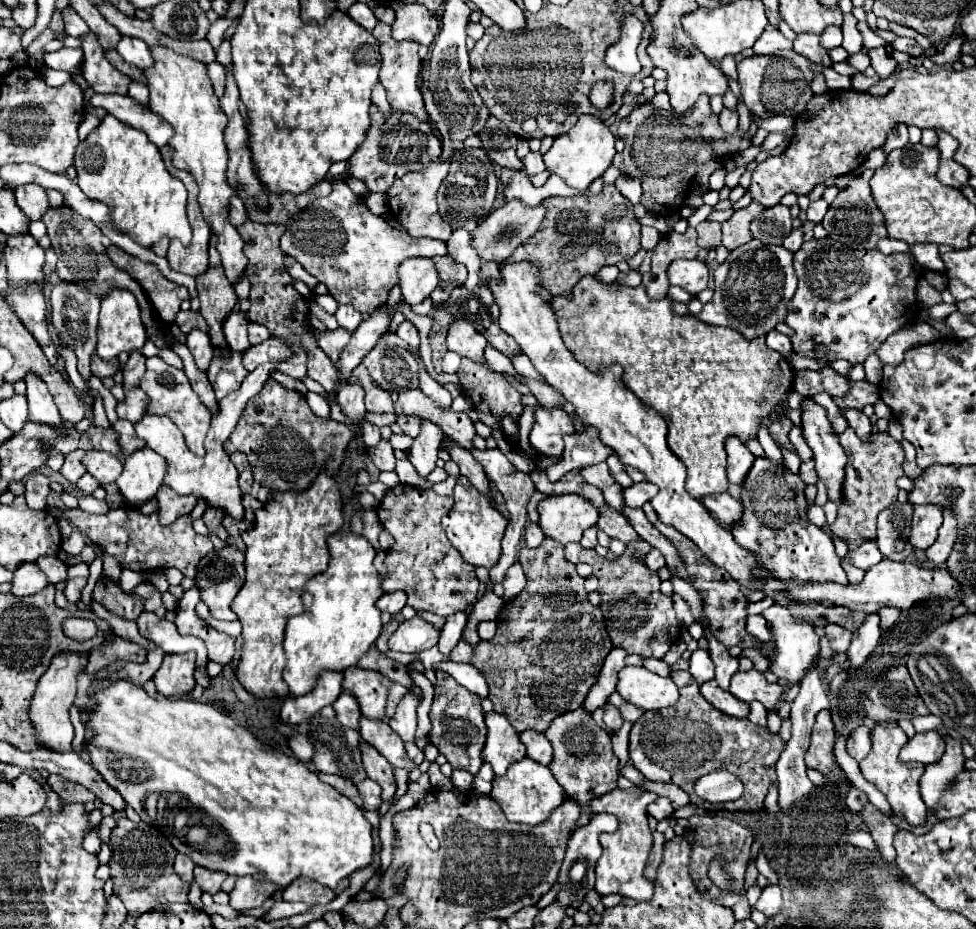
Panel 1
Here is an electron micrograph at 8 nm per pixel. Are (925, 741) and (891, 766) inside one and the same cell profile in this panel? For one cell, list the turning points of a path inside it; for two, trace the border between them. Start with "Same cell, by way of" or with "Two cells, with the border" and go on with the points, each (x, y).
Two cells, with the border (909, 739), (908, 742), (906, 742), (906, 745), (900, 750), (899, 759), (905, 763), (914, 761), (920, 763), (921, 765), (925, 765)

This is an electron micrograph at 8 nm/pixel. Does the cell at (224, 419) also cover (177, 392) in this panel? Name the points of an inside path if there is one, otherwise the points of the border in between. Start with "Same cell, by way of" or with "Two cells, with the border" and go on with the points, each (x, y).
Two cells, with the border (147, 411), (152, 414), (169, 416), (184, 435), (188, 448), (194, 454), (201, 457), (206, 454), (205, 439), (210, 430), (213, 414)

